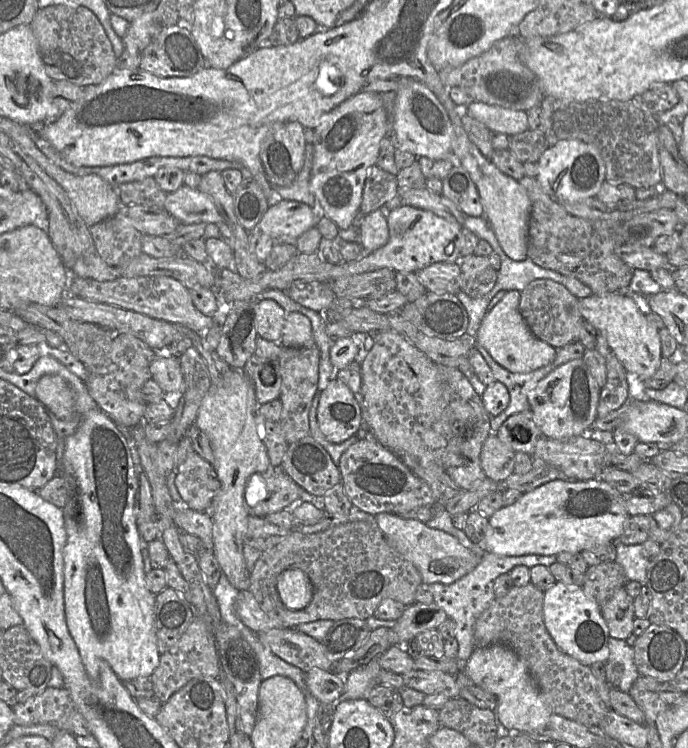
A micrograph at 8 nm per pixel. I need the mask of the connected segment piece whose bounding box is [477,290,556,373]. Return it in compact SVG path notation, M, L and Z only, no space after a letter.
M509 290L482 319L477 340L491 357L502 367L513 373L527 373L547 365L556 357L556 349L537 339L519 312L520 292Z

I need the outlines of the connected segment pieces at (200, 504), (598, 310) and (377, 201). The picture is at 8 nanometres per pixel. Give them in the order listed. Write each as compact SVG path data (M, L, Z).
M194 448L175 467L174 483L185 506L201 512L219 489L213 465L199 456Z
M592 294L579 299L582 317L602 334L626 371L639 380L652 377L662 358L659 330L648 322L636 302L624 294Z
M374 165L365 180L360 212L369 214L380 209L393 199L397 190L396 176Z

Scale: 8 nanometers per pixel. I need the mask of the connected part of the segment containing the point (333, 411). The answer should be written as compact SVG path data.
M337 378L331 379L320 395L317 421L331 443L347 440L362 426L358 396Z

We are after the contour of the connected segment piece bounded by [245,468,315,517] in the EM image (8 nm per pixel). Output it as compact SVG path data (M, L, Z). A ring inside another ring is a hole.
M270 468L267 472L253 474L247 482L246 489L245 489L245 500L246 494L248 498L248 508L251 515L265 517L271 513L279 512L284 509L291 509L295 504L300 501L314 501L315 497L297 485L281 468ZM255 481L258 481L262 486L264 486L267 490L266 497L264 499L255 499L255 496L249 493L249 488L251 484Z

